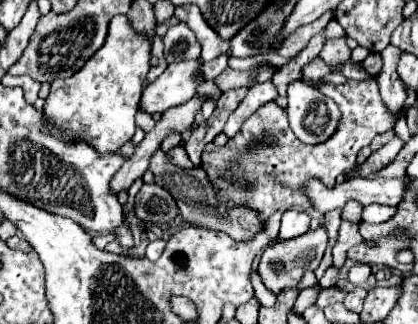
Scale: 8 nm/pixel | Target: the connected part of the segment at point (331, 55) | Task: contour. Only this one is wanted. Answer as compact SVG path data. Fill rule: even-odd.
M342 37L340 41L328 41L324 45L324 49L320 51L320 57L326 61L326 65L330 65L332 69L336 69L338 65L346 63L350 59L350 49L346 45L346 37Z

